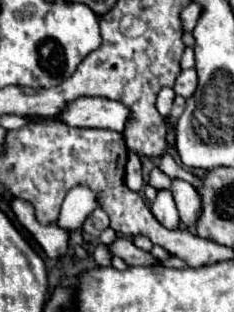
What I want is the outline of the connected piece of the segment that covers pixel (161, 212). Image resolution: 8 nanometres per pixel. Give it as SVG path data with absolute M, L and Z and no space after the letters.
M159 190L157 192L157 198L155 202L151 204L151 212L153 216L169 230L175 230L179 228L179 212L177 212L177 206L175 206L175 200L171 196L169 190Z

